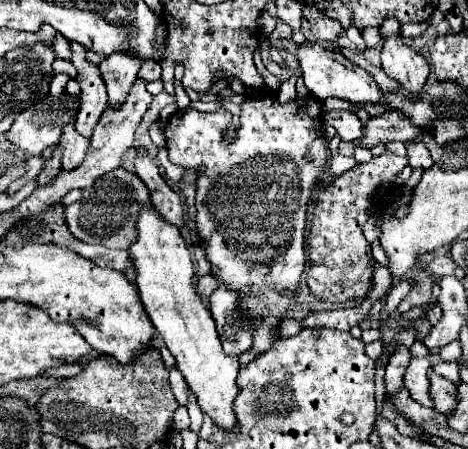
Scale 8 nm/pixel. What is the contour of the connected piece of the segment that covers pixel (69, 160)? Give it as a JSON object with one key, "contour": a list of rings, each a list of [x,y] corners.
{"contour":[[[75,116],[63,126],[61,144],[63,144],[63,170],[75,170],[83,162],[85,150],[89,146],[89,142],[75,132]]]}

